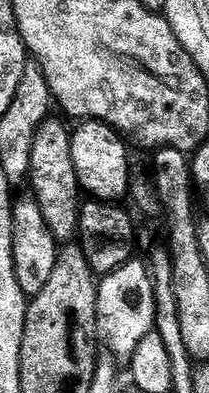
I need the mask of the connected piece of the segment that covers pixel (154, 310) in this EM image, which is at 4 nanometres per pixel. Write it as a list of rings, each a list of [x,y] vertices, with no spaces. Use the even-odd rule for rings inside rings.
[[[131,260],[124,263],[123,266],[105,275],[98,282],[98,316],[100,324],[105,339],[107,336],[111,346],[109,346],[109,349],[122,360],[129,359],[130,355],[134,353],[136,344],[140,344],[140,340],[144,340],[144,336],[151,334],[158,320],[158,305],[156,304],[156,296],[154,295],[154,275],[147,263],[145,266],[144,263],[138,261]]]

